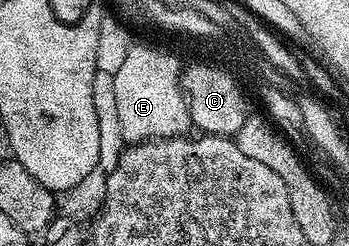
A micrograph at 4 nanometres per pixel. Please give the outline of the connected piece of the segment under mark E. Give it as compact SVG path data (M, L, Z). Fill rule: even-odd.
M140 41L128 51L125 62L114 74L116 109L119 110L121 132L127 144L133 145L155 139L185 136L193 123L182 88L183 64L168 51L162 51Z

